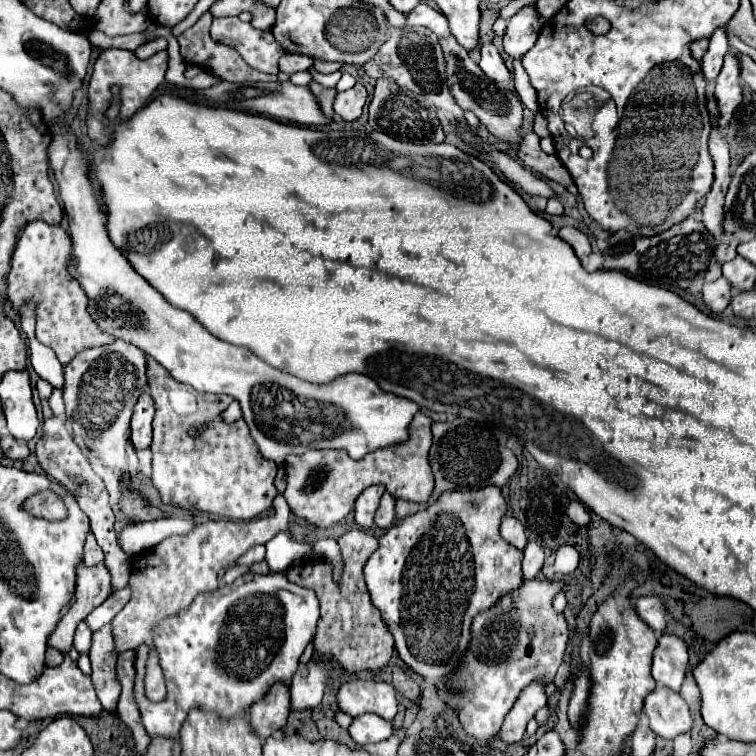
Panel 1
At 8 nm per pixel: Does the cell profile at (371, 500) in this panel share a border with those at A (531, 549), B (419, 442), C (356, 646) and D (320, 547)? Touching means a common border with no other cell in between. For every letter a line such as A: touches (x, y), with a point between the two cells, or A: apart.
A: apart
B: touches (364, 490)
C: touches (361, 527)
D: apart

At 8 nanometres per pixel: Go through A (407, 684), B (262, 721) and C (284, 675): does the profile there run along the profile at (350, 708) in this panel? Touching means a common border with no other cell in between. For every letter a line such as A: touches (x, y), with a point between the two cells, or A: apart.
A: touches (394, 688)
B: apart
C: apart

